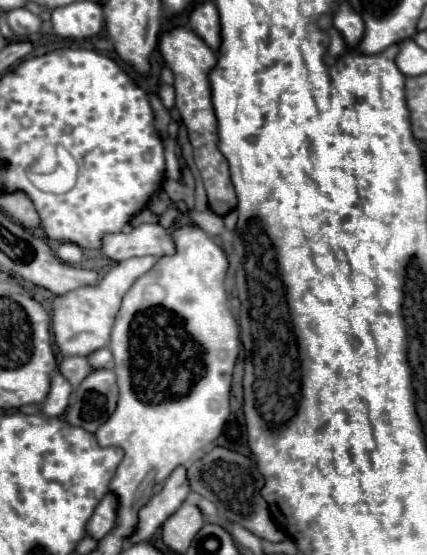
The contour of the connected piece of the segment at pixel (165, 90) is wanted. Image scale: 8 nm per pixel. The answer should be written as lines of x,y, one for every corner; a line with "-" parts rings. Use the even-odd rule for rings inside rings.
159,84
158,96
163,101
165,108
171,109
175,105
175,90
173,86

